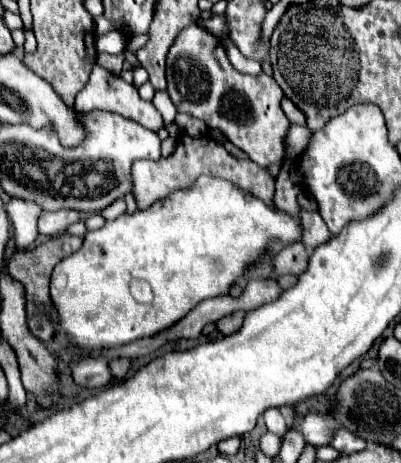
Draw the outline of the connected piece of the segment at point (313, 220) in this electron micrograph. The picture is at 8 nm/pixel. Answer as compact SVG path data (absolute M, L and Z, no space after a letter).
M300 208L300 220L304 226L304 244L312 244L312 248L316 248L330 238L330 232L318 212L308 212Z

